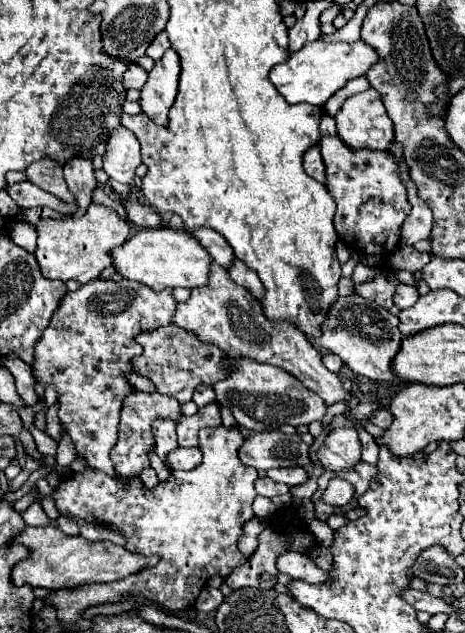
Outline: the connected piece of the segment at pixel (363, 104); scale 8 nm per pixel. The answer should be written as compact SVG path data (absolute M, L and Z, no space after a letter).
M368 88L364 92L358 92L350 96L340 112L336 114L336 126L340 138L352 146L352 148L372 148L372 150L388 150L388 146L394 142L394 126L384 110L384 102L380 94L376 94L374 88Z

